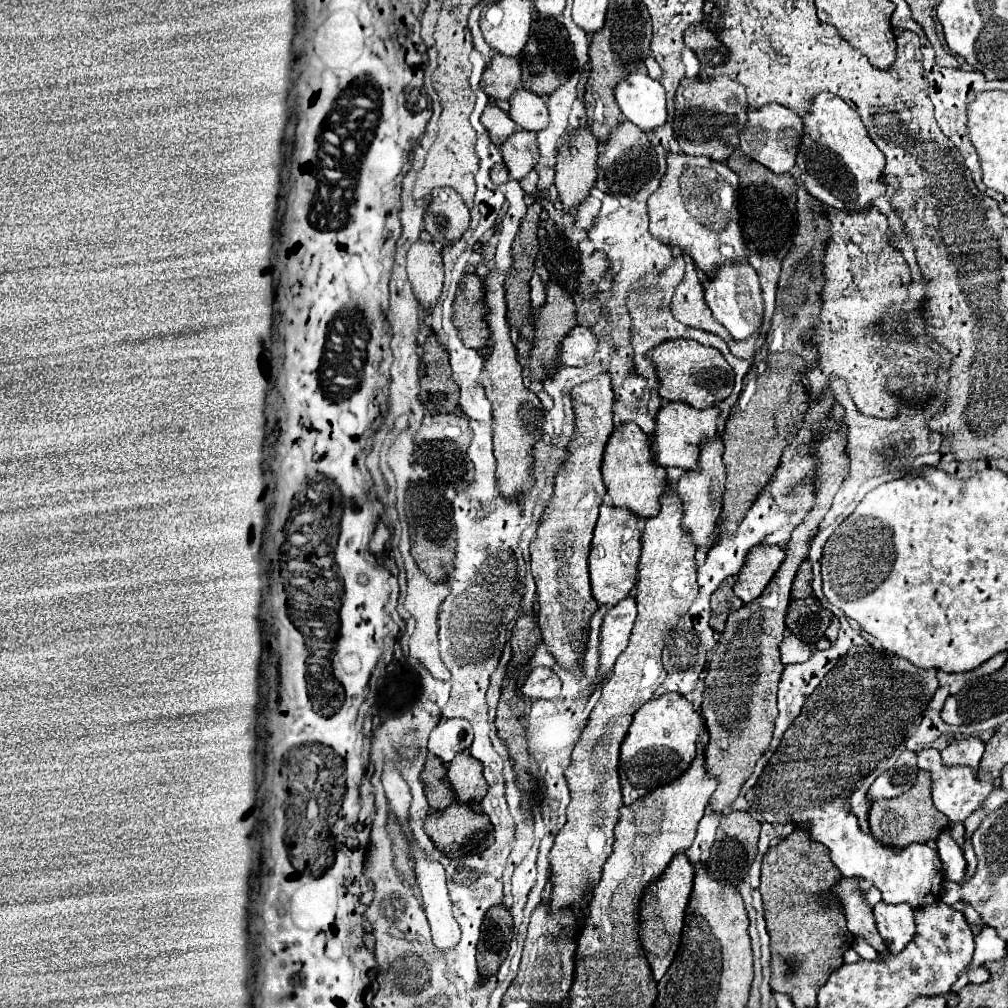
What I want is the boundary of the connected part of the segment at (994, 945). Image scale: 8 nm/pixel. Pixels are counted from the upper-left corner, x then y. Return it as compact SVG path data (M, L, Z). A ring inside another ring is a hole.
M989 926L981 930L981 934L975 936L975 954L971 966L983 964L983 962L995 962L1007 956L1007 942Z

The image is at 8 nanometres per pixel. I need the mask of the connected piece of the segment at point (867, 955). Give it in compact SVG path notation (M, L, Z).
M857 938L855 940L855 944L853 944L853 950L863 958L863 960L871 960L871 962L875 962L875 960L879 960L879 954L863 940L863 938Z

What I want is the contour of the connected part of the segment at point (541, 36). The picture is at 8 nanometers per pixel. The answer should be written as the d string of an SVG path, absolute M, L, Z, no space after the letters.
M537 16L533 20L531 38L521 54L521 70L523 70L523 88L543 98L551 96L561 84L565 84L571 78L571 74L577 70L577 58L573 54L569 34L559 20L545 16Z

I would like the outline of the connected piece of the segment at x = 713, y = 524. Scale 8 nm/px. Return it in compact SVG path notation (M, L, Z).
M717 436L711 442L703 442L701 446L701 464L699 470L691 470L683 474L677 482L677 492L683 502L683 528L691 542L697 546L697 550L707 552L717 534L719 534L719 518L723 512L723 492L725 492L725 466L721 462L723 456L723 442Z

